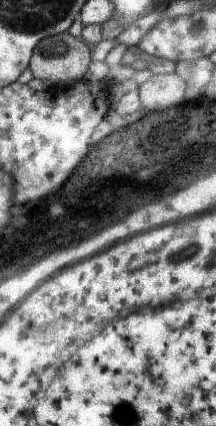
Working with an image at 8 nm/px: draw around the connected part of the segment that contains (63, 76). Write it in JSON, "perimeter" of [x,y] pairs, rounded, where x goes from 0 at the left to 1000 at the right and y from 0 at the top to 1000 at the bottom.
{"perimeter":[[[306,70],[236,87],[204,87],[176,99],[139,131],[139,150],[125,160],[157,183],[227,188],[241,202],[259,202],[384,185],[412,146],[412,113],[394,99],[361,87],[333,87]]]}

